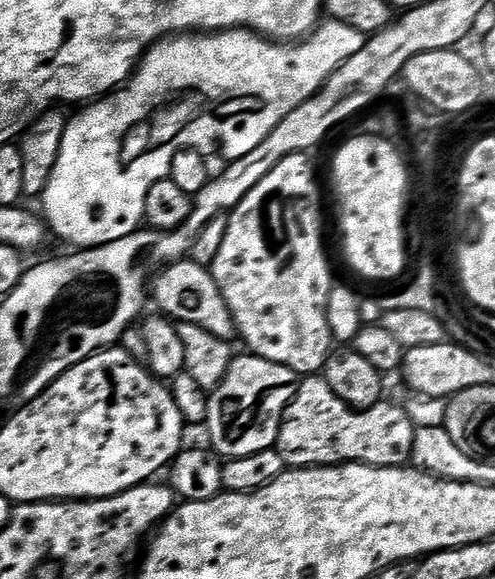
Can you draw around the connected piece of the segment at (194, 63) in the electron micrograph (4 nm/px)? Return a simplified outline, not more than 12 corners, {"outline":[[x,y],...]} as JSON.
{"outline":[[367,35],[154,43],[66,123],[40,199],[74,248],[143,225],[172,156],[234,162]]}

